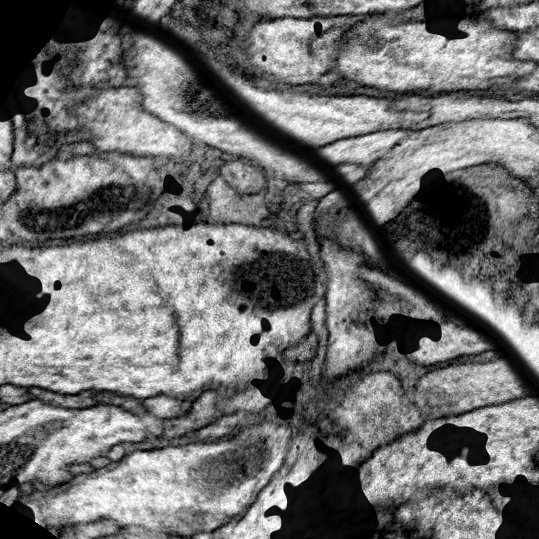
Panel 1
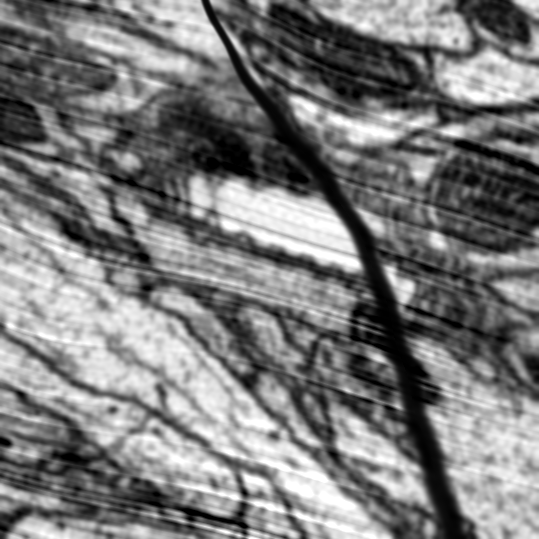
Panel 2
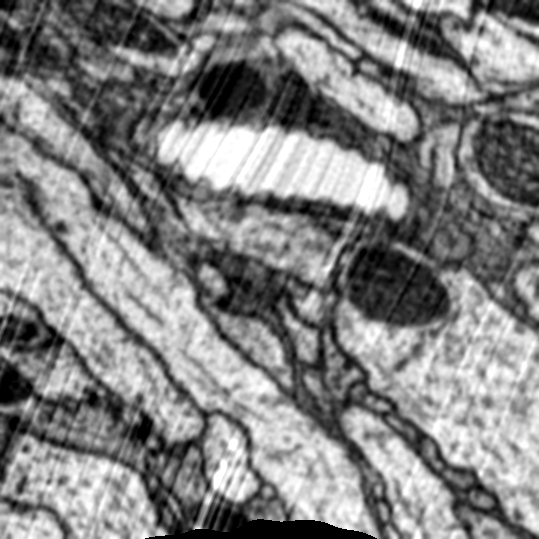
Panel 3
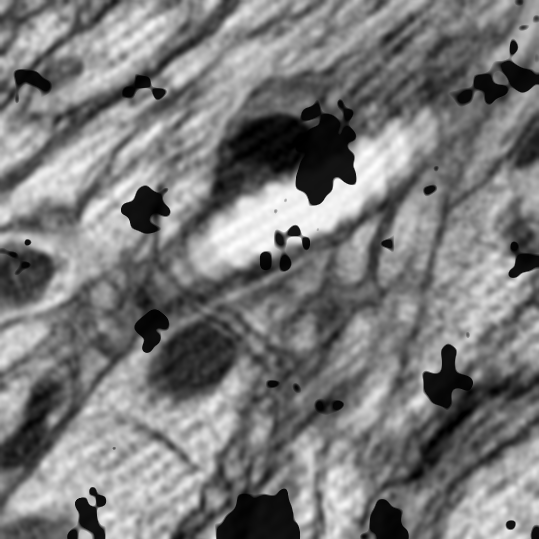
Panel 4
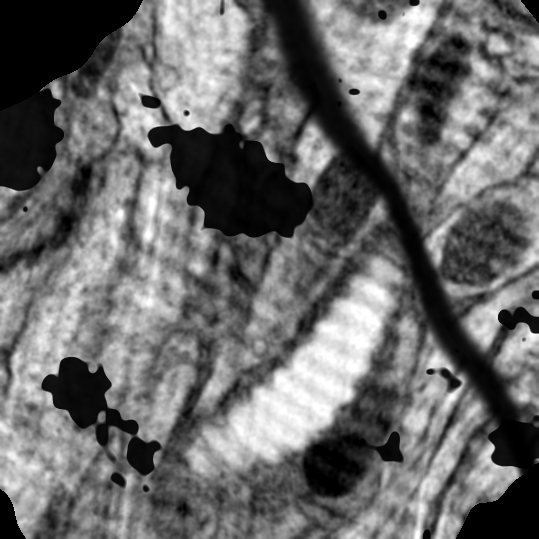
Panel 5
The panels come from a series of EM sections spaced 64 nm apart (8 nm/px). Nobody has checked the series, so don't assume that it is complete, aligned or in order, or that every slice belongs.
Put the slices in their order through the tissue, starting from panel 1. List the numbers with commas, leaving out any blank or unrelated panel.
1, 4, 5, 3, 2

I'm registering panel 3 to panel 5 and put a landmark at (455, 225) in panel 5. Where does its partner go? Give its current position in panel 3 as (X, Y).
(512, 197)

